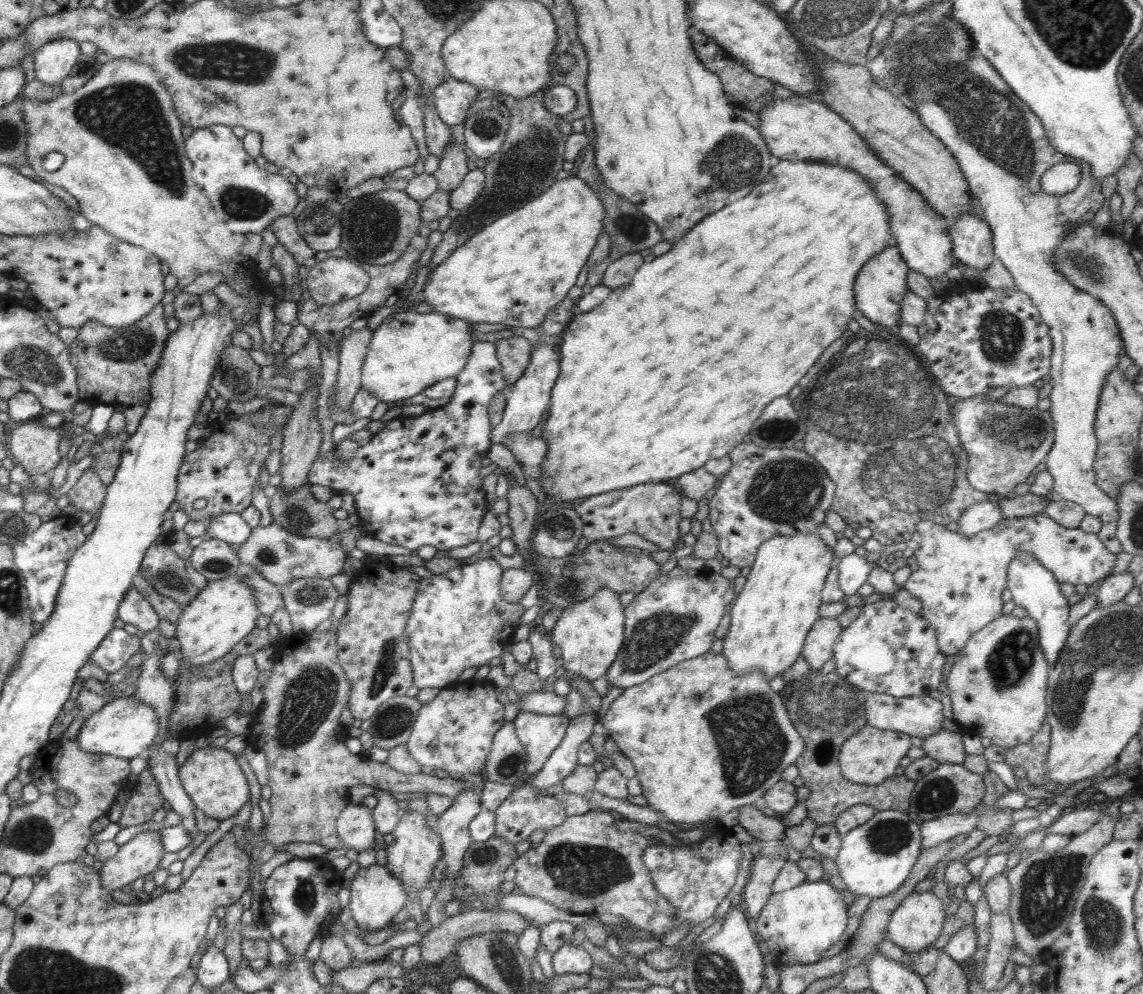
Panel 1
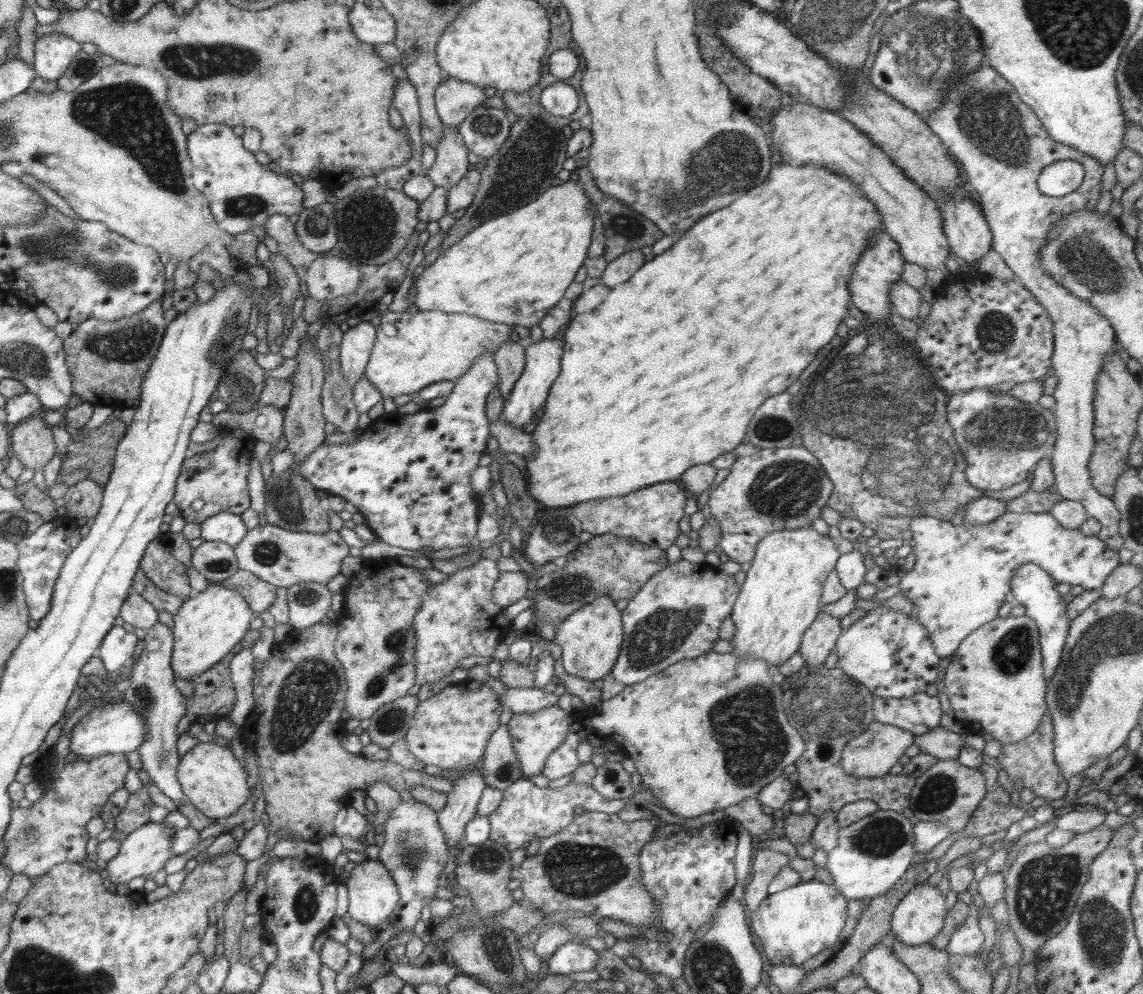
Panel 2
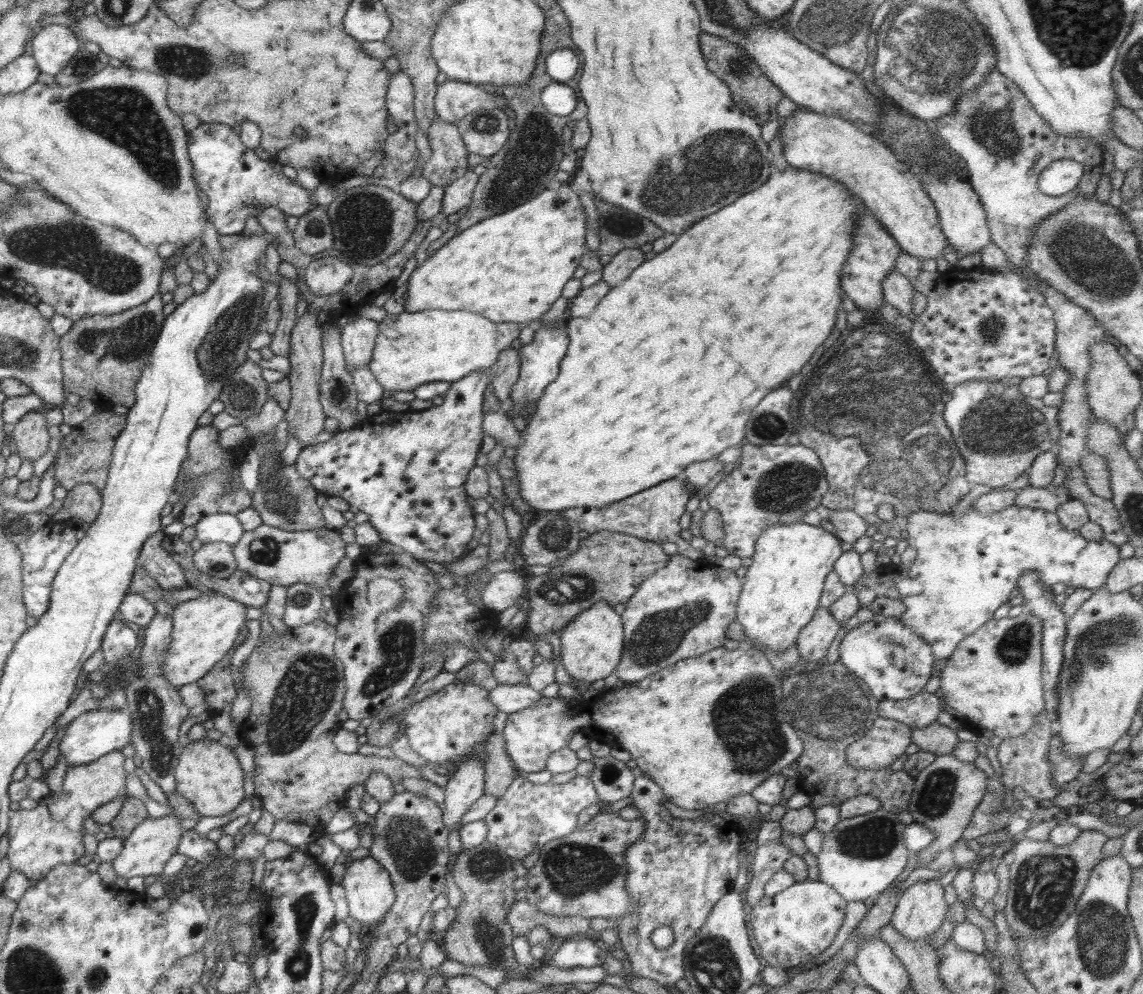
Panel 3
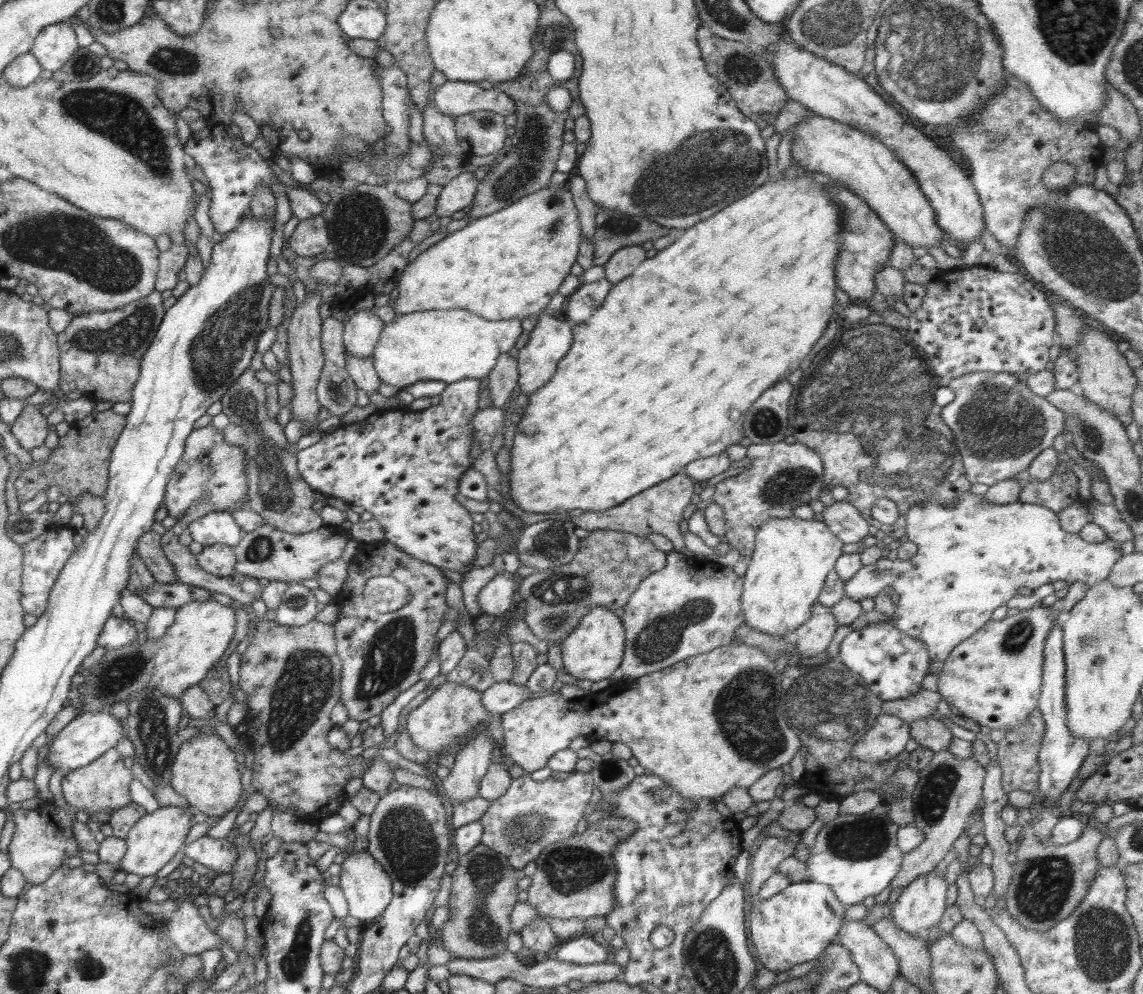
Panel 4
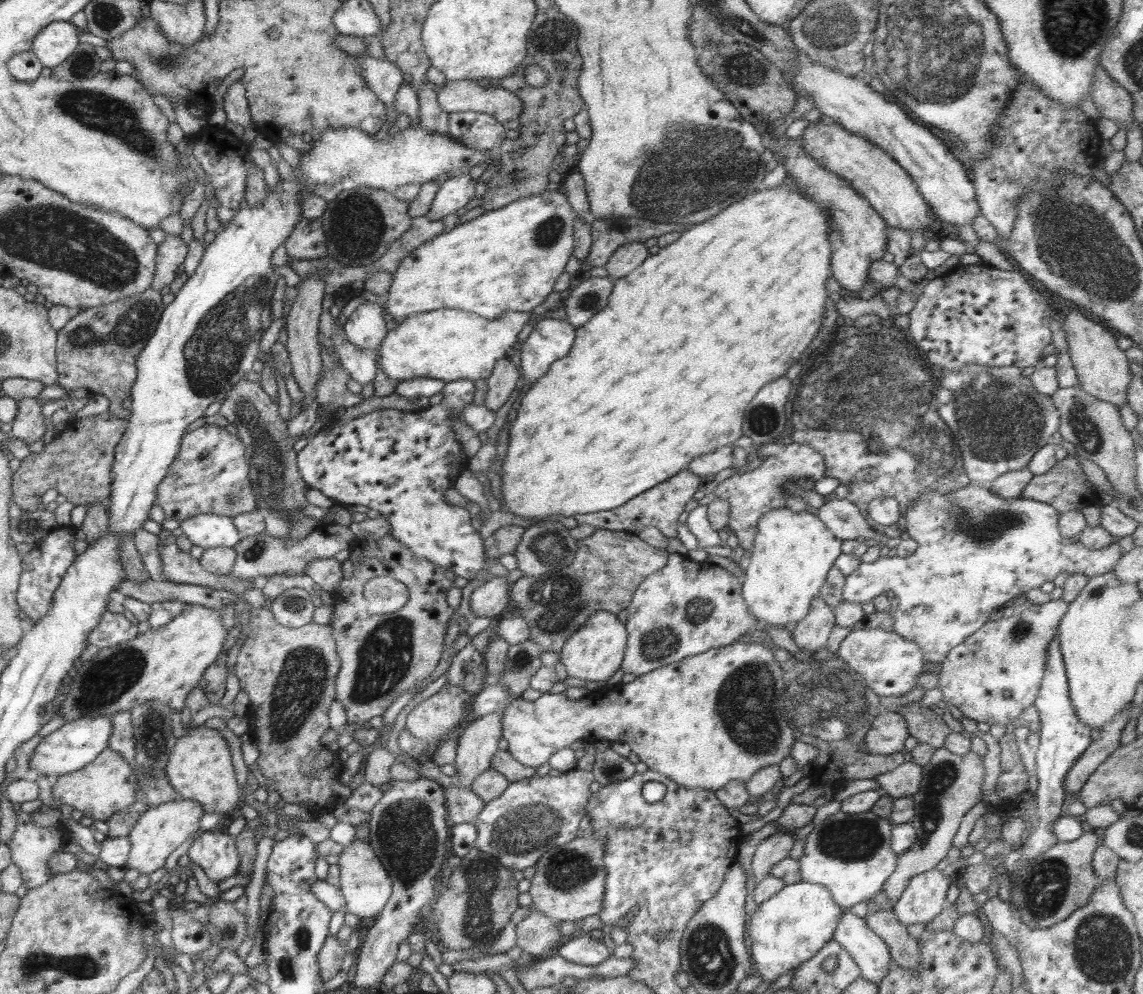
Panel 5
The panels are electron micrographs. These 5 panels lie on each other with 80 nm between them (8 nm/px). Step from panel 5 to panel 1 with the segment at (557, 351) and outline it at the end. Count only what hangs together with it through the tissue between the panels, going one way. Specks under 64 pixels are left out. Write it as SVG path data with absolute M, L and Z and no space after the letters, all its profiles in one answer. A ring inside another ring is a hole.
M545 343L535 345L531 352L530 362L522 376L507 392L505 410L500 424L492 427L491 442L504 444L506 436L510 434L528 434L542 421L545 410L550 408L553 386L559 375L559 354Z

